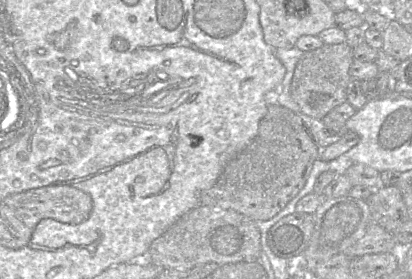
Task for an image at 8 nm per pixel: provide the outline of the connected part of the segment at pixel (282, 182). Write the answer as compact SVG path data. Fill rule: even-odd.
M279 104L270 105L254 139L228 163L217 182L201 192L200 205L232 209L253 221L269 220L305 186L320 151L297 114Z

